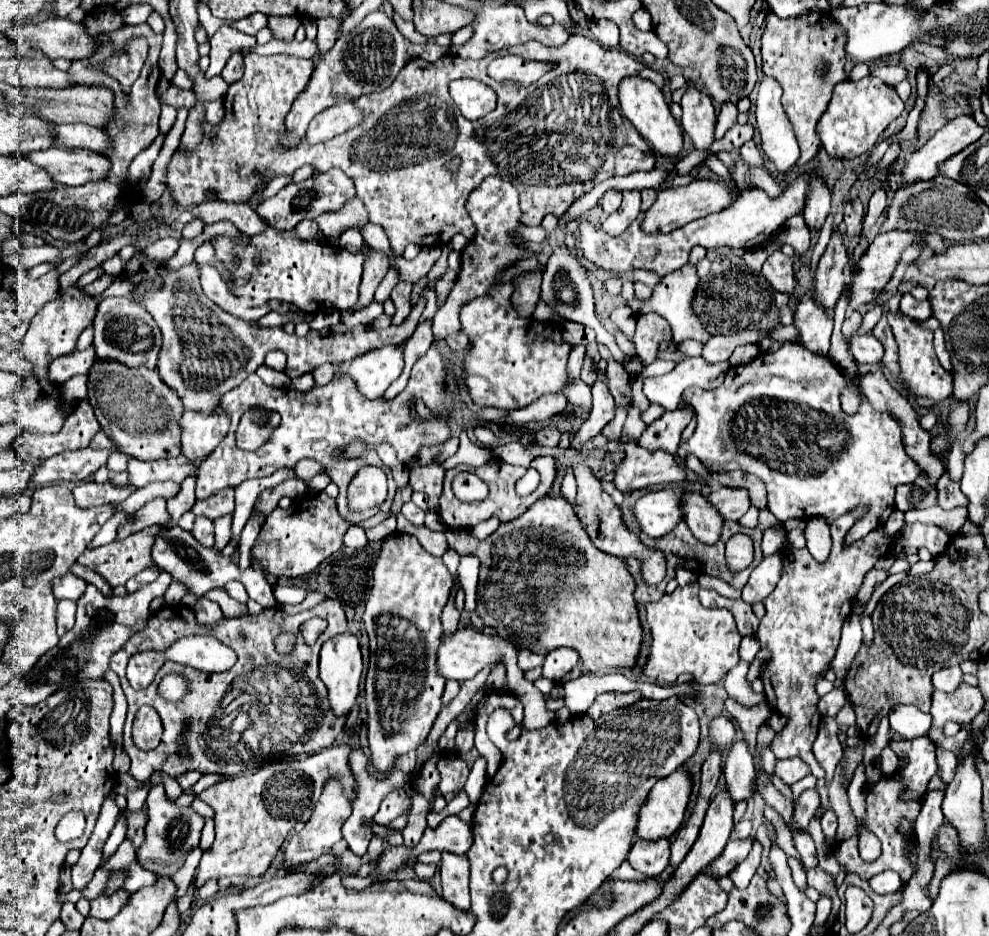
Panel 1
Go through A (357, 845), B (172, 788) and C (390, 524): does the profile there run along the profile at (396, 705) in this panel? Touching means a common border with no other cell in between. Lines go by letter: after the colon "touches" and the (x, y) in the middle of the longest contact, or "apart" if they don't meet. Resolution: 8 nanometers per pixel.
A: touches (367, 753)
B: apart
C: touches (389, 535)

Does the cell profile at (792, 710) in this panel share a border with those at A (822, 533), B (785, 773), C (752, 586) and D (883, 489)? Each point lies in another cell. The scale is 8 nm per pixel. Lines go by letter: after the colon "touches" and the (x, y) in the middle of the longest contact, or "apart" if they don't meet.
A: touches (815, 559)
B: touches (799, 758)
C: touches (779, 577)
D: touches (863, 536)

